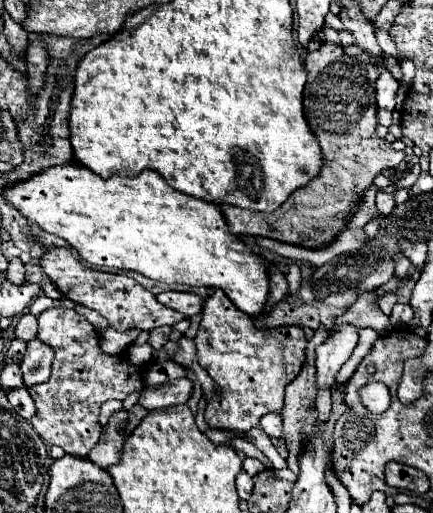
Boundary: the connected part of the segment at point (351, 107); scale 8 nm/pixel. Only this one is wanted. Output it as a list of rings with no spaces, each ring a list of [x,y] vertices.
[[[322,44],[320,50],[306,56],[304,68],[308,72],[304,116],[322,146],[322,170],[306,186],[294,190],[278,210],[268,214],[218,204],[228,230],[236,236],[266,236],[304,248],[324,248],[346,228],[352,202],[364,194],[374,176],[404,160],[402,150],[392,150],[390,142],[376,136],[374,82],[378,80],[378,70],[372,62],[358,62],[346,56],[342,46]]]

